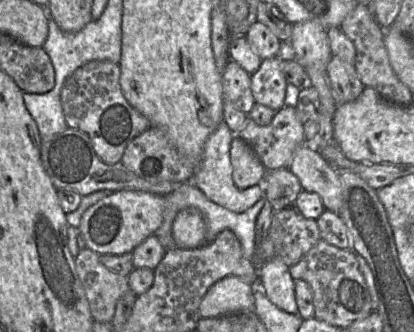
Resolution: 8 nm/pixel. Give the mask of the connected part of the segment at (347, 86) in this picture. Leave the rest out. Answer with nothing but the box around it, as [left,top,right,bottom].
[326,56,364,106]

